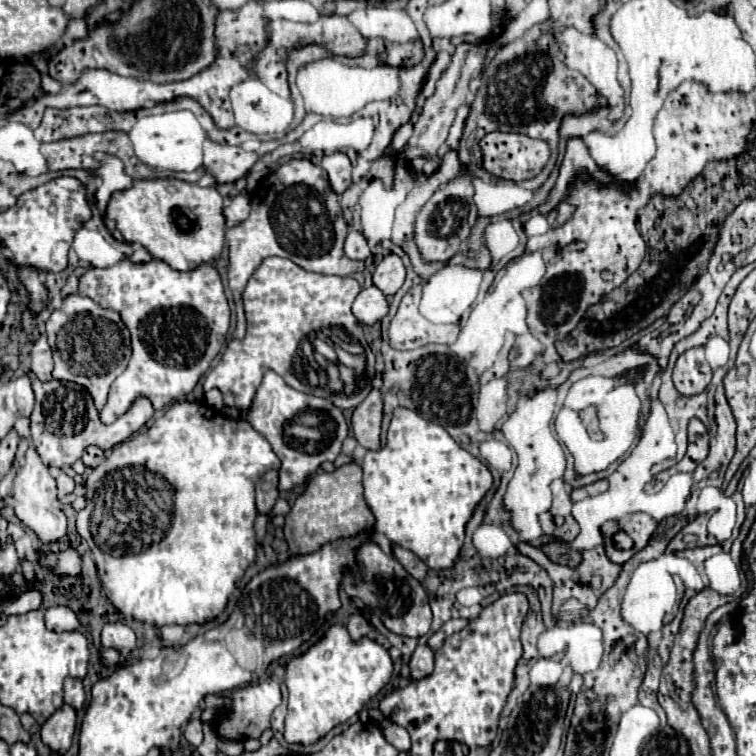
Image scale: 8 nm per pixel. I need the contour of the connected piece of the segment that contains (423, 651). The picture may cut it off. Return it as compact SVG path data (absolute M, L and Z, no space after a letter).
M425 643L417 645L417 649L413 651L409 661L409 671L411 679L423 679L433 671L433 651Z

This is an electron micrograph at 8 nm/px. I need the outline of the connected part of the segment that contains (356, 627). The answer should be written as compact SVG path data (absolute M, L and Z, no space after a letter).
M356 613L349 617L347 629L349 629L351 639L353 639L353 641L359 641L361 637L365 637L365 635L371 631L371 625L361 613Z

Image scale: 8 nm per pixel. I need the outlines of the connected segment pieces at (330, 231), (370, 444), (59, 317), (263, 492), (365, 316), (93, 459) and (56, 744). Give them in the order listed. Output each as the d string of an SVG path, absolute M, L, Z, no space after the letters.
M289 159L281 163L253 193L251 215L245 223L227 229L229 241L229 289L233 291L237 329L235 339L245 337L245 313L241 293L257 269L261 259L281 255L311 273L347 277L365 269L363 261L351 261L343 253L343 243L349 225L343 219L343 211L337 195L331 191L325 171L313 165L309 159Z
M373 389L367 399L355 407L351 417L353 435L365 449L379 449L379 433L381 433L381 417L383 417L383 399L381 391Z
M69 295L47 321L47 337L53 349L53 379L73 381L83 385L101 413L107 403L111 383L121 375L131 359L131 337L117 311L105 309L89 297Z
M269 471L257 483L257 511L261 515L269 515L269 511L273 509L277 497L279 497L279 491L277 491L277 471Z
M377 287L363 289L355 303L353 303L353 315L361 325L375 325L389 313L389 305L385 301L385 295Z
M89 446L83 453L82 461L86 467L95 468L105 459L104 451L95 446Z
M63 705L57 709L41 727L41 741L55 751L57 755L65 755L71 747L73 733L75 733L75 709L69 705Z

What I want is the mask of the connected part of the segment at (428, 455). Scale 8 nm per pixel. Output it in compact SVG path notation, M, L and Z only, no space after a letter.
M397 407L397 409L393 411L393 417L387 434L387 443L385 443L383 449L379 449L379 451L367 451L365 457L357 461L357 463L363 467L363 487L365 487L363 495L365 495L365 503L367 503L367 507L371 509L371 513L373 513L373 517L375 517L373 533L383 533L391 543L401 545L401 547L405 547L405 549L411 549L417 557L421 557L421 561L423 561L427 567L431 567L431 569L435 569L435 571L437 571L437 569L451 569L451 567L457 563L457 559L461 557L461 549L463 549L463 541L465 541L465 525L469 523L469 519L471 519L475 507L481 503L481 499L485 497L485 493L491 489L493 477L491 477L489 469L487 469L477 457L473 457L473 455L467 453L463 447L459 447L459 445L455 443L455 439L453 439L441 425L435 425L435 423L431 423L431 421L425 421L419 413L415 413L415 411L411 411L411 409Z

